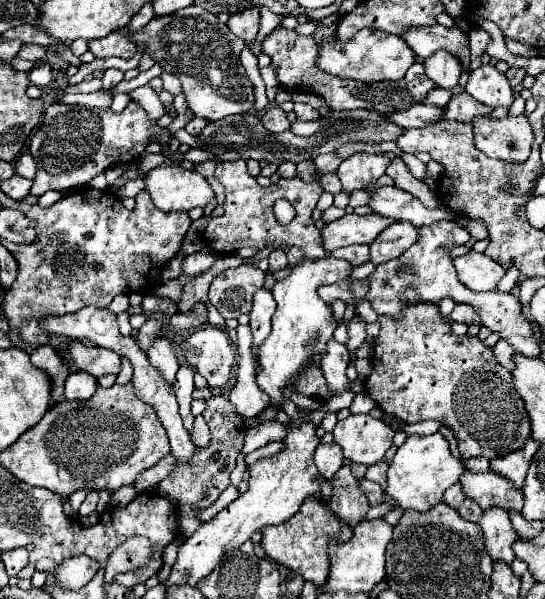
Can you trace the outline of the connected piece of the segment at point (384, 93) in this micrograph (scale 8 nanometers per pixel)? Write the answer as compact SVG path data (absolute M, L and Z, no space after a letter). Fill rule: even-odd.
M275 27L263 41L263 53L271 57L271 63L277 67L277 81L291 93L315 93L325 99L331 109L373 109L379 113L393 113L411 107L413 103L421 103L429 89L433 89L433 81L425 75L425 67L415 63L409 67L407 75L401 81L381 81L375 85L367 85L353 79L341 79L337 75L329 75L317 67L319 43L311 35L299 35L285 27Z

